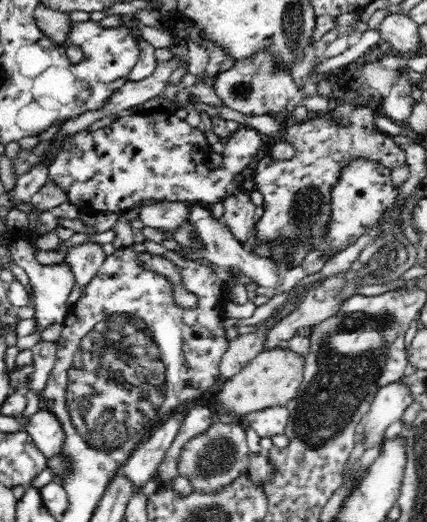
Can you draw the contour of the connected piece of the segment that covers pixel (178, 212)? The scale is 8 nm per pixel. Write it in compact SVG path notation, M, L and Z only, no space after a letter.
M159 200L146 204L139 210L138 218L148 227L170 232L176 223L186 219L187 203Z

